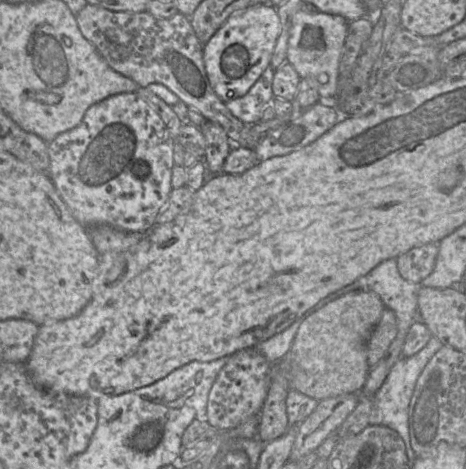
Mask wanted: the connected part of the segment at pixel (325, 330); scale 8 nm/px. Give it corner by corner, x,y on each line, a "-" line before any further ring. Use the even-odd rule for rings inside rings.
355,290
306,317
285,356
289,364
289,389
317,401
346,393
360,393
370,371
367,342
385,308
374,292

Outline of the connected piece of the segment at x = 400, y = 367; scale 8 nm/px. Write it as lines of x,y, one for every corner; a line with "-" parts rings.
431,337
428,343
415,355
411,357
400,357
392,366
388,376
380,389
373,396
373,406
369,416
369,425
382,425
395,430
405,444
407,450
412,450
409,436
409,404
419,375
436,354
443,347
443,343
436,337

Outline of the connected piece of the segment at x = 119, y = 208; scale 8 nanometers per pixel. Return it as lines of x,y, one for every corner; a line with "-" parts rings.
136,92
115,94
93,104
87,109
79,125
58,134
51,142
47,143
50,159
48,176
72,216
85,228
89,229
97,225
110,225
114,228
129,232
148,232
156,224
156,217
166,205
172,190
171,179
174,166
173,148
175,142
176,139
171,136
162,118
141,96

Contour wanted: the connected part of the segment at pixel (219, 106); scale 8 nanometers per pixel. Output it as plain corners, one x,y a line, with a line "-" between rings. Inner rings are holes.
87,4
76,16
82,35
91,42
108,65
120,74
135,81
139,87
148,87
152,83
161,83
175,93
188,107
198,110
207,121
219,124
227,133
234,146
253,149
251,125
235,117
214,92
210,85
204,65
204,45
199,41
191,25
190,17
177,13
171,18
158,18
147,11
125,12
111,11
101,6

